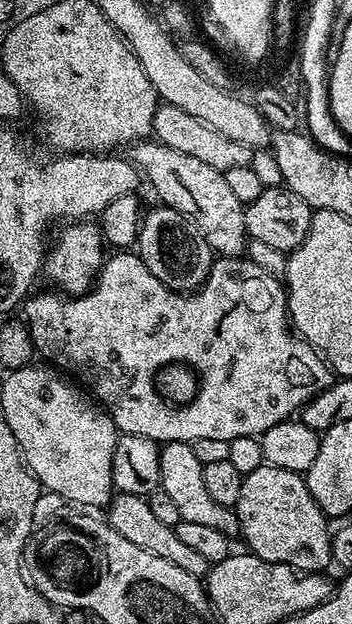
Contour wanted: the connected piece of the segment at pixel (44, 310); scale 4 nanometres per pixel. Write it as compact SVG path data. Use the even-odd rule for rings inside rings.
M133 250L114 251L102 264L101 272L94 280L92 288L80 296L58 294L53 290L48 291L43 293L42 296L30 295L23 304L23 309L25 308L25 318L23 320L29 329L36 355L38 357L42 356L42 358L40 357L42 361L48 362L61 370L65 370L65 367L69 364L70 370L74 372L72 375L82 385L89 384L90 389L88 388L88 391L103 405L105 411L115 422L118 433L126 436L139 434L143 438L151 438L158 442L168 442L170 440L192 442L199 438L219 438L220 440L230 441L235 438L247 438L248 436L260 438L264 432L271 430L271 426L296 417L308 400L314 400L320 392L331 387L335 379L335 373L326 364L325 357L293 331L289 319L287 292L282 281L276 276L267 274L267 270L259 270L259 266L255 266L255 262L251 262L244 255L217 256L205 283L196 292L188 294L176 292L167 286L163 286L163 282L159 282L159 278L155 278L155 274L151 274L151 270L147 270L147 266L141 261L140 255ZM173 358L191 358L191 362L203 372L203 392L201 392L201 396L199 398L193 396L193 404L187 410L177 412L177 414L175 414L175 410L167 408L161 402L161 374L165 372L165 364Z

